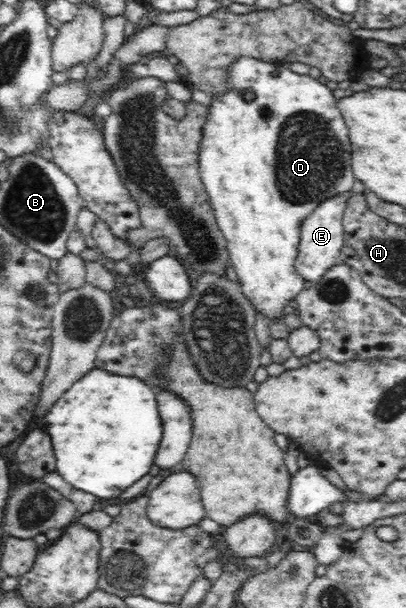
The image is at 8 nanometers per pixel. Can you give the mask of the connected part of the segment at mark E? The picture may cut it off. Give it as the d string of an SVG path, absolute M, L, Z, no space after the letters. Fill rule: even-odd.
M343 191L332 196L331 199L325 199L309 216L303 219L298 254L294 261L295 273L300 278L319 283L331 268L341 263L340 252L344 243L342 218L347 202L353 193L353 191Z

